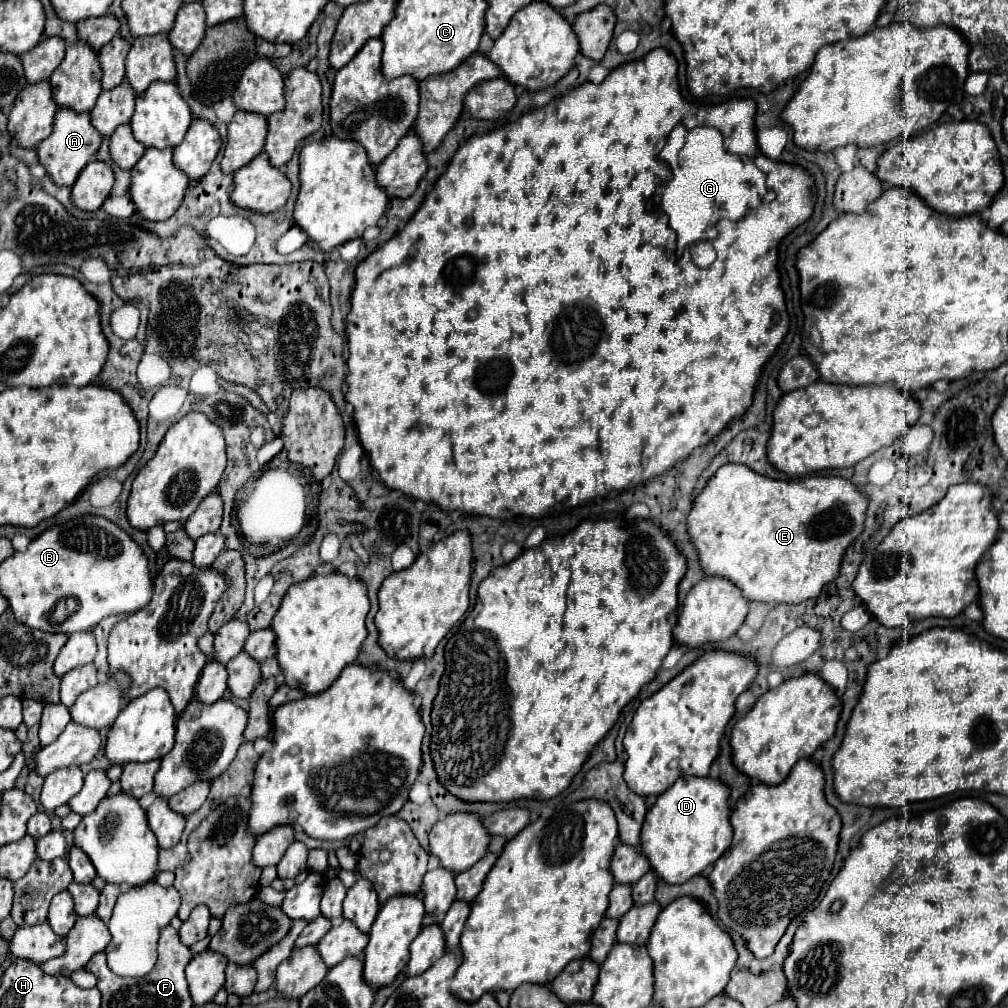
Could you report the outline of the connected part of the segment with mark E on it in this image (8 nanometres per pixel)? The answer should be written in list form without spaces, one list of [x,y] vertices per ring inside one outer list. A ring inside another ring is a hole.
[[[730,463],[720,467],[704,491],[694,499],[688,515],[688,533],[698,549],[700,565],[706,575],[726,577],[740,587],[748,601],[802,603],[816,597],[826,583],[838,577],[838,567],[848,545],[864,531],[868,497],[844,477],[806,477],[806,479],[770,479]]]

